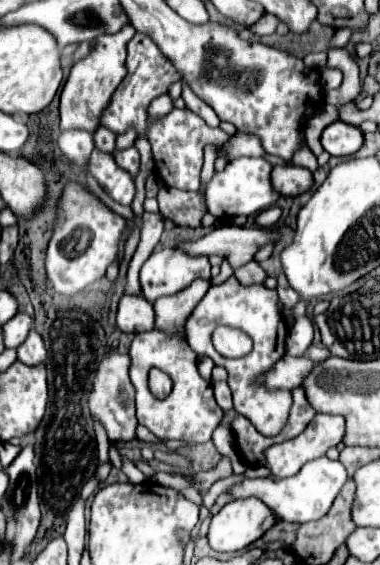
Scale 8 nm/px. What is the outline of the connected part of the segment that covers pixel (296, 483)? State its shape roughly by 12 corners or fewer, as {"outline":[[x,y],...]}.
{"outline":[[328,456],[286,480],[244,478],[232,498],[256,496],[280,520],[320,520],[346,484]]}

